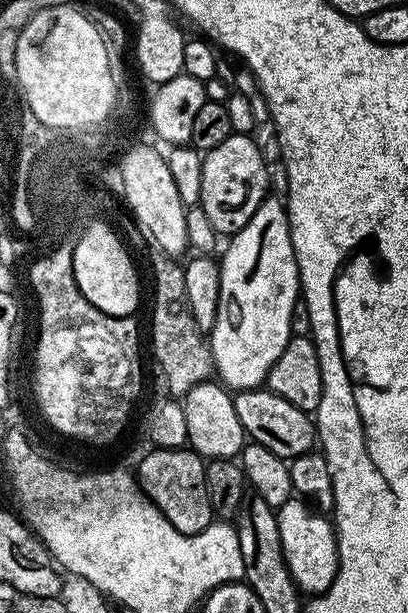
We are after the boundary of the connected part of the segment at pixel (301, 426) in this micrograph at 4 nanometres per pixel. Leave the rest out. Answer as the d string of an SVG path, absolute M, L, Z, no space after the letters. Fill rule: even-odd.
M266 388L240 390L234 399L237 420L241 420L244 435L254 445L269 448L269 452L288 460L312 453L317 442L317 427L308 411L293 408L289 400L281 400L281 396Z

